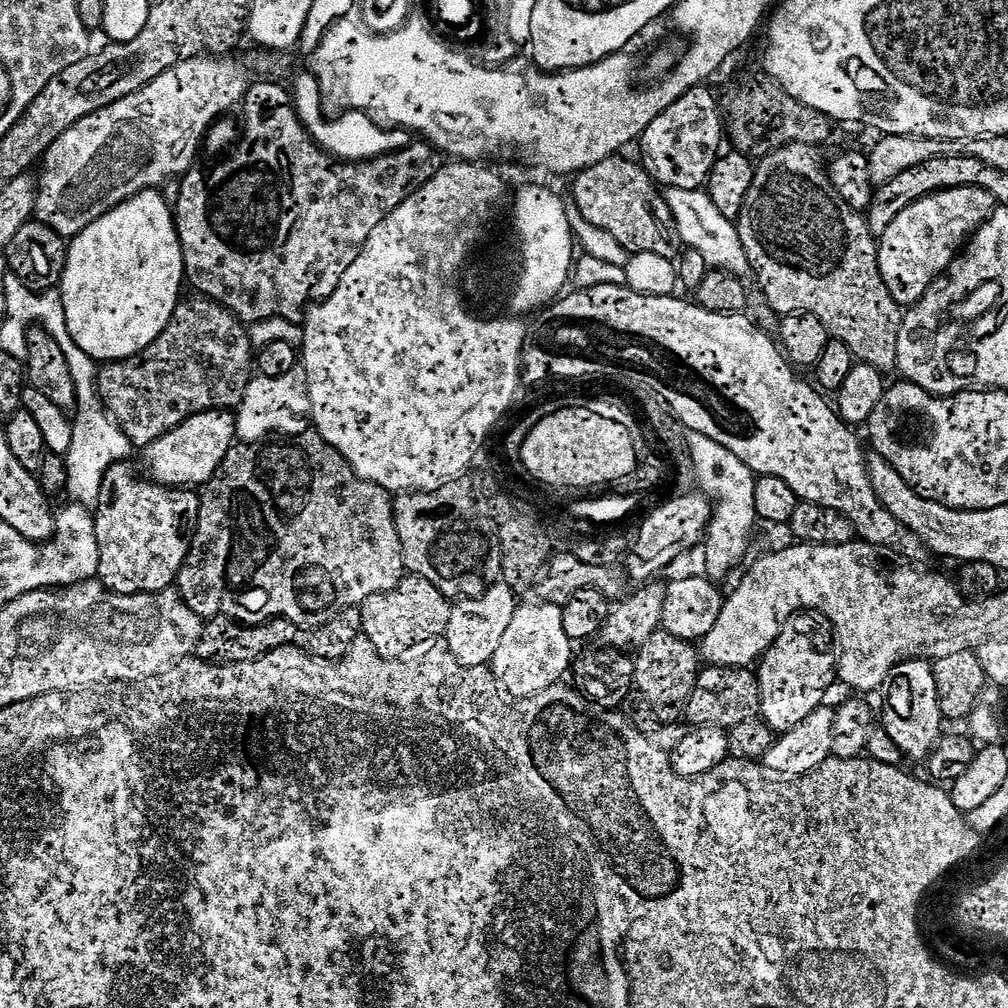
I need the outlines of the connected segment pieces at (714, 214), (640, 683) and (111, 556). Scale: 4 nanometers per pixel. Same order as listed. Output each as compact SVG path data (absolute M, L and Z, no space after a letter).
M670 188L664 192L664 200L670 206L670 214L676 223L676 234L685 245L688 244L708 263L712 270L729 272L741 278L753 275L752 264L740 241L739 227L722 216L718 207L708 197L707 191L678 190Z
M663 630L654 633L635 653L635 691L644 695L646 703L660 720L676 720L684 716L690 694L702 671L702 657L697 645Z
M128 462L113 464L102 478L101 496L94 509L100 555L96 576L109 592L163 592L177 583L188 557L196 519L200 516L200 496L187 488L168 488L164 484L153 484L139 471L136 473L130 465Z

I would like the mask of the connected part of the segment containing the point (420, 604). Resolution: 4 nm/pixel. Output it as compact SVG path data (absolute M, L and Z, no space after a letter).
M405 575L394 590L372 596L359 605L363 635L374 646L378 655L388 660L398 660L413 650L431 645L445 635L452 617L453 605L442 595L438 586L426 582L421 576Z

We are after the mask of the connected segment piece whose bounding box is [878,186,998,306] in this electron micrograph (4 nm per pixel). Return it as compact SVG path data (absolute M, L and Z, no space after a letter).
M962 186L961 188L943 188L940 192L930 194L902 210L894 222L886 230L886 234L879 237L878 266L882 274L882 282L886 282L886 290L901 306L917 304L926 294L926 290L936 281L945 270L951 266L958 253L963 249L966 241L977 228L983 226L990 218L990 214L997 207L996 199L989 192L981 188Z

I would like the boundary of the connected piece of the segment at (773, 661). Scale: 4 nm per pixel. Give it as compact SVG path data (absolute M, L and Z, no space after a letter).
M807 610L785 620L774 643L758 664L760 716L774 733L783 734L823 705L824 695L838 680L838 656L834 651L832 624L820 612Z

